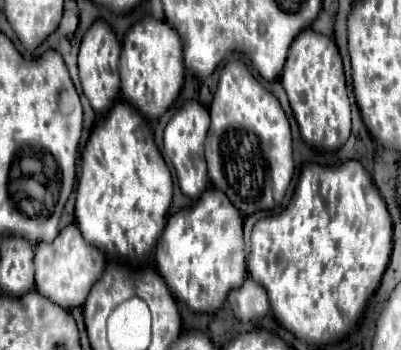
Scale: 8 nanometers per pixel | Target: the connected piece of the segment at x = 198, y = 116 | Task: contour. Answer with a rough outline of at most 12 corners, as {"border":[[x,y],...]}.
{"border":[[186,101],[164,129],[182,193],[208,189],[208,109]]}

